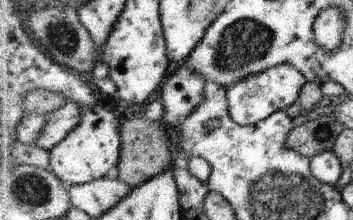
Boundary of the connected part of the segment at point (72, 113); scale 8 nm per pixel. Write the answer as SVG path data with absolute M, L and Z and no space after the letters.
M70 101L63 108L47 114L48 123L36 143L36 148L46 149L51 152L57 145L60 145L81 124L83 105Z

